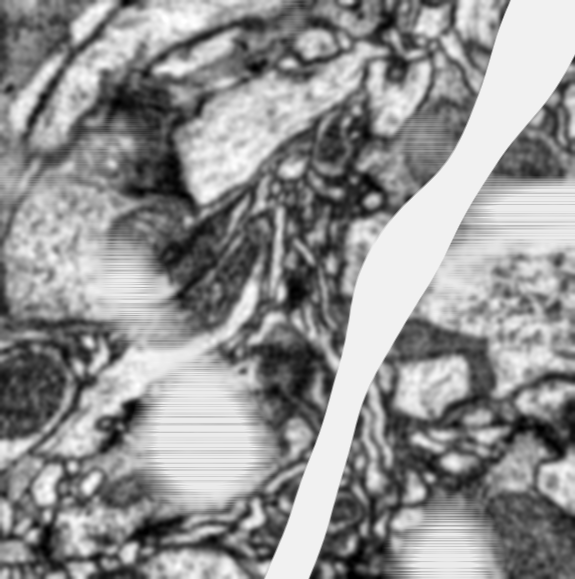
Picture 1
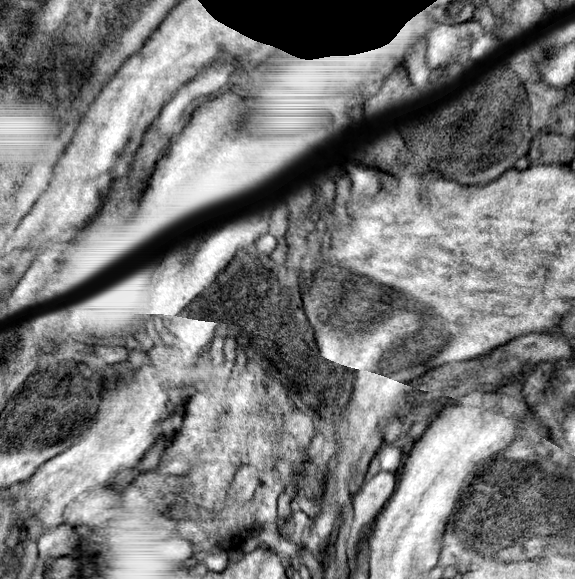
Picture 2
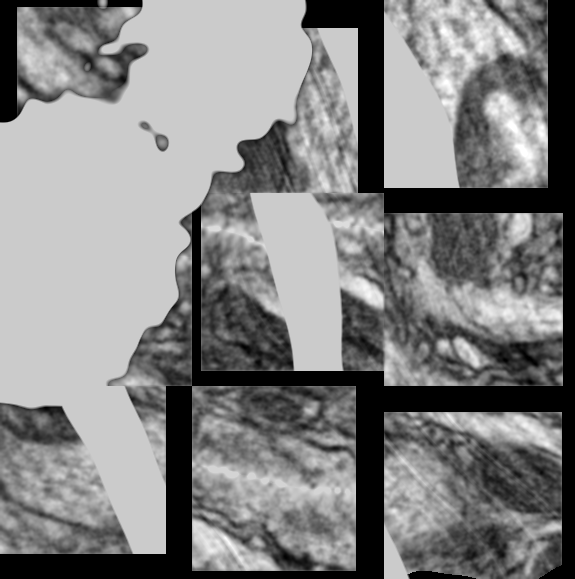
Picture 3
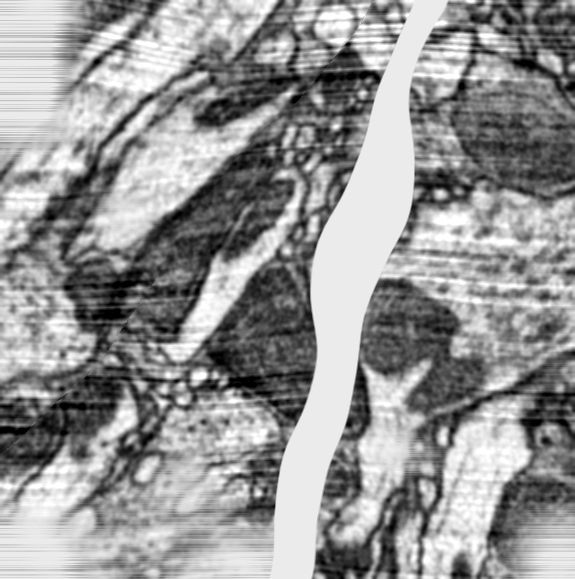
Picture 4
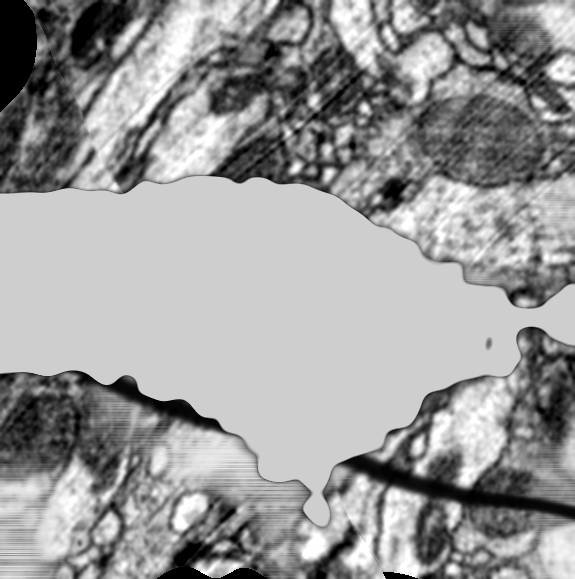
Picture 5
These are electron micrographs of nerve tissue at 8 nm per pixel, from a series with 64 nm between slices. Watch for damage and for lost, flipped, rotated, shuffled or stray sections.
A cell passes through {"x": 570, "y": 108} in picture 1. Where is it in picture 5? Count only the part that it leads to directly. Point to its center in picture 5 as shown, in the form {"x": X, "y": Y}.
{"x": 570, "y": 71}

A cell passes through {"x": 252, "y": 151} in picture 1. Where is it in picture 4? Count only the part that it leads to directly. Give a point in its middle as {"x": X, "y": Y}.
{"x": 213, "y": 128}

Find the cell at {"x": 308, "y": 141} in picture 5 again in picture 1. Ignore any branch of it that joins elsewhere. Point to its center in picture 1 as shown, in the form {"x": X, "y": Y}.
{"x": 291, "y": 168}

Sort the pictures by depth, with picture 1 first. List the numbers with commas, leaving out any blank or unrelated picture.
1, 3, 2, 4, 5

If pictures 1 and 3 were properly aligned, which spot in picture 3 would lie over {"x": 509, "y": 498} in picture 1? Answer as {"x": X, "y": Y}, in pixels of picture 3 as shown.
{"x": 435, "y": 256}

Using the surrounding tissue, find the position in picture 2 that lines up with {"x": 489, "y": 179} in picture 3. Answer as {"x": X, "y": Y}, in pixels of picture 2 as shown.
{"x": 333, "y": 308}

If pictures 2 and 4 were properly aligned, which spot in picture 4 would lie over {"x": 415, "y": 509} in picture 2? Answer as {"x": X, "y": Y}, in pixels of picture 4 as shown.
{"x": 461, "y": 515}

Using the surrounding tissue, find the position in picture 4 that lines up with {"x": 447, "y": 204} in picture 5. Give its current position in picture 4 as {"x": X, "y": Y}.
{"x": 494, "y": 208}

